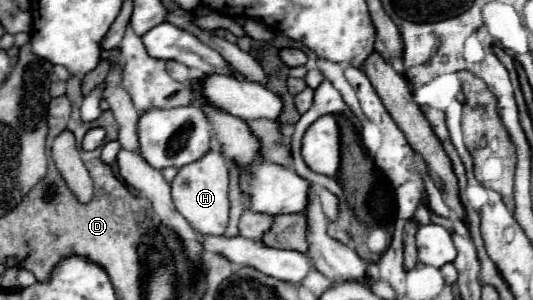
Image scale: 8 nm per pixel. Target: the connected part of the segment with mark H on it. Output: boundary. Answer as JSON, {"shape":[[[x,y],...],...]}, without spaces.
{"shape":[[[210,150],[200,160],[186,164],[178,170],[172,180],[172,200],[178,212],[190,222],[190,226],[200,234],[220,236],[228,224],[228,162],[220,150]]]}

